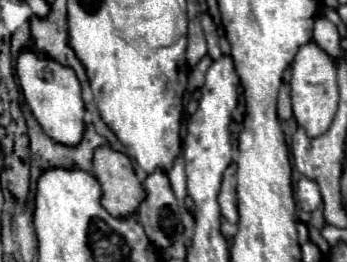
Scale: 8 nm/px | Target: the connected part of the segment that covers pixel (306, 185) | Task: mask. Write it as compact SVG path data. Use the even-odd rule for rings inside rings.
M300 179L295 186L295 200L300 209L312 213L322 207L320 187L312 179Z

